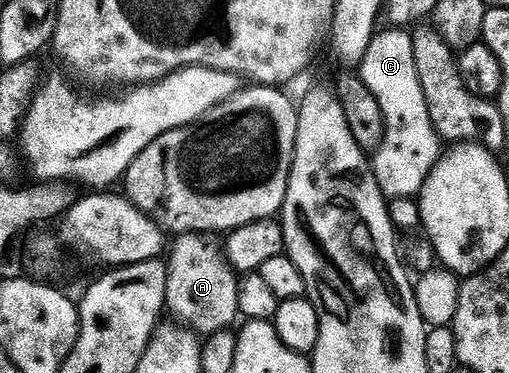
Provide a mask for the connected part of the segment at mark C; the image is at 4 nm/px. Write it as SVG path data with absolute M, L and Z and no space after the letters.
M387 28L373 33L364 52L364 61L359 63L358 74L363 78L370 92L381 105L382 120L384 120L384 143L380 146L380 159L375 159L374 169L380 186L389 199L408 198L419 195L430 172L436 167L436 161L442 153L442 139L436 133L432 117L426 104L426 96L422 92L422 84L418 80L418 68L414 64L414 44L412 34L404 28Z

